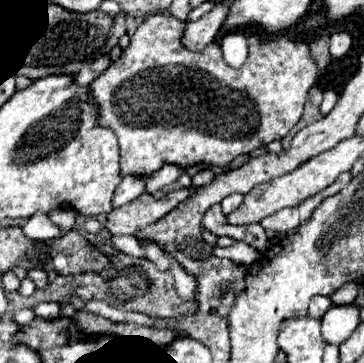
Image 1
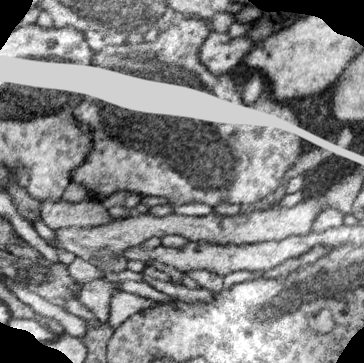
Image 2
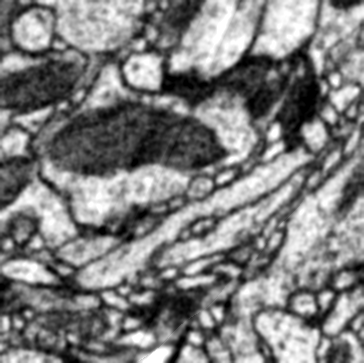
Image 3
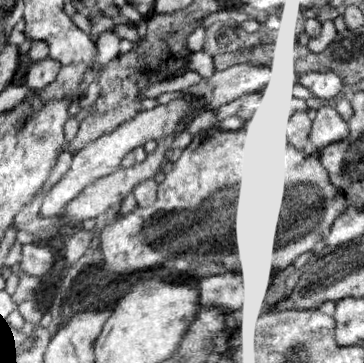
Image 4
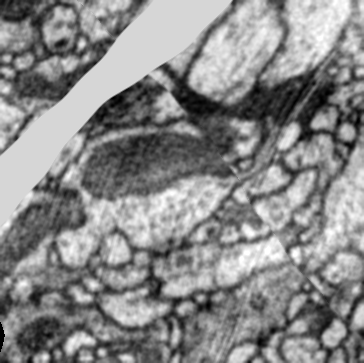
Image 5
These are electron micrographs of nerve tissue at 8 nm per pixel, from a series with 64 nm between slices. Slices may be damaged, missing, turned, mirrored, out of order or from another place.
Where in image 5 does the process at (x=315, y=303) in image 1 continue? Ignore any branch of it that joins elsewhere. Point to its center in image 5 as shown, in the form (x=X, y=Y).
(x=334, y=335)

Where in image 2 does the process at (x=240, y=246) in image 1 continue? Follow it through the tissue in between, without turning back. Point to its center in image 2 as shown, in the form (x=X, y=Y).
(x=129, y=275)

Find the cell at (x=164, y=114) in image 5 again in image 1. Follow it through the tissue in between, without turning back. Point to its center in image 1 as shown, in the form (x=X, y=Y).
(x=198, y=34)

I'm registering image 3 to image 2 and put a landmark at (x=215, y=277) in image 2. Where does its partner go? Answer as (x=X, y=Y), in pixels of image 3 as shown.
(x=253, y=238)

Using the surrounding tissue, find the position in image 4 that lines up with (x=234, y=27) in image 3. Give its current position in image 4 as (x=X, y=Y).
(x=113, y=353)

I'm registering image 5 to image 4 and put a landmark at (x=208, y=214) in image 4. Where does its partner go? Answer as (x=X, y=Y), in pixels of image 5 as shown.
(x=175, y=166)

